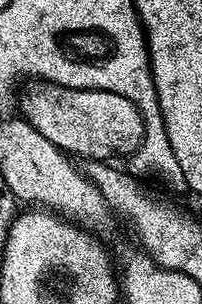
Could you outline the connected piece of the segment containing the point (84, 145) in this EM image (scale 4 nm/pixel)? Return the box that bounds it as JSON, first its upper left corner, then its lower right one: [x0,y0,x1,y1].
[18,82,145,160]

